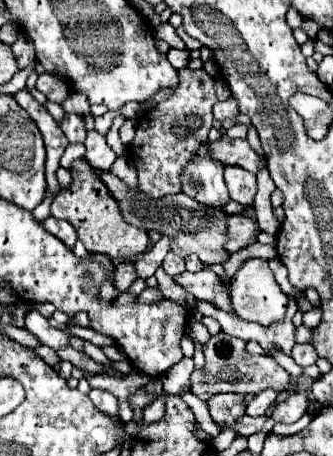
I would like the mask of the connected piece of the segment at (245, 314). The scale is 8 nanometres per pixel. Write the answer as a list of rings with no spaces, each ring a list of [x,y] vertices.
[[[248,259],[244,265],[236,271],[230,283],[230,299],[234,313],[244,321],[256,321],[260,325],[270,325],[284,317],[288,297],[282,293],[280,285],[274,279],[274,273],[268,267],[268,261],[264,259]]]

